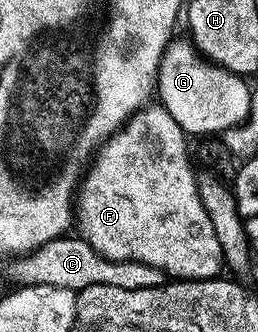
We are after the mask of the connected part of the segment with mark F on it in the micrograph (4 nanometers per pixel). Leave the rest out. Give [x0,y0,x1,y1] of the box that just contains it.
[73,103,225,281]

